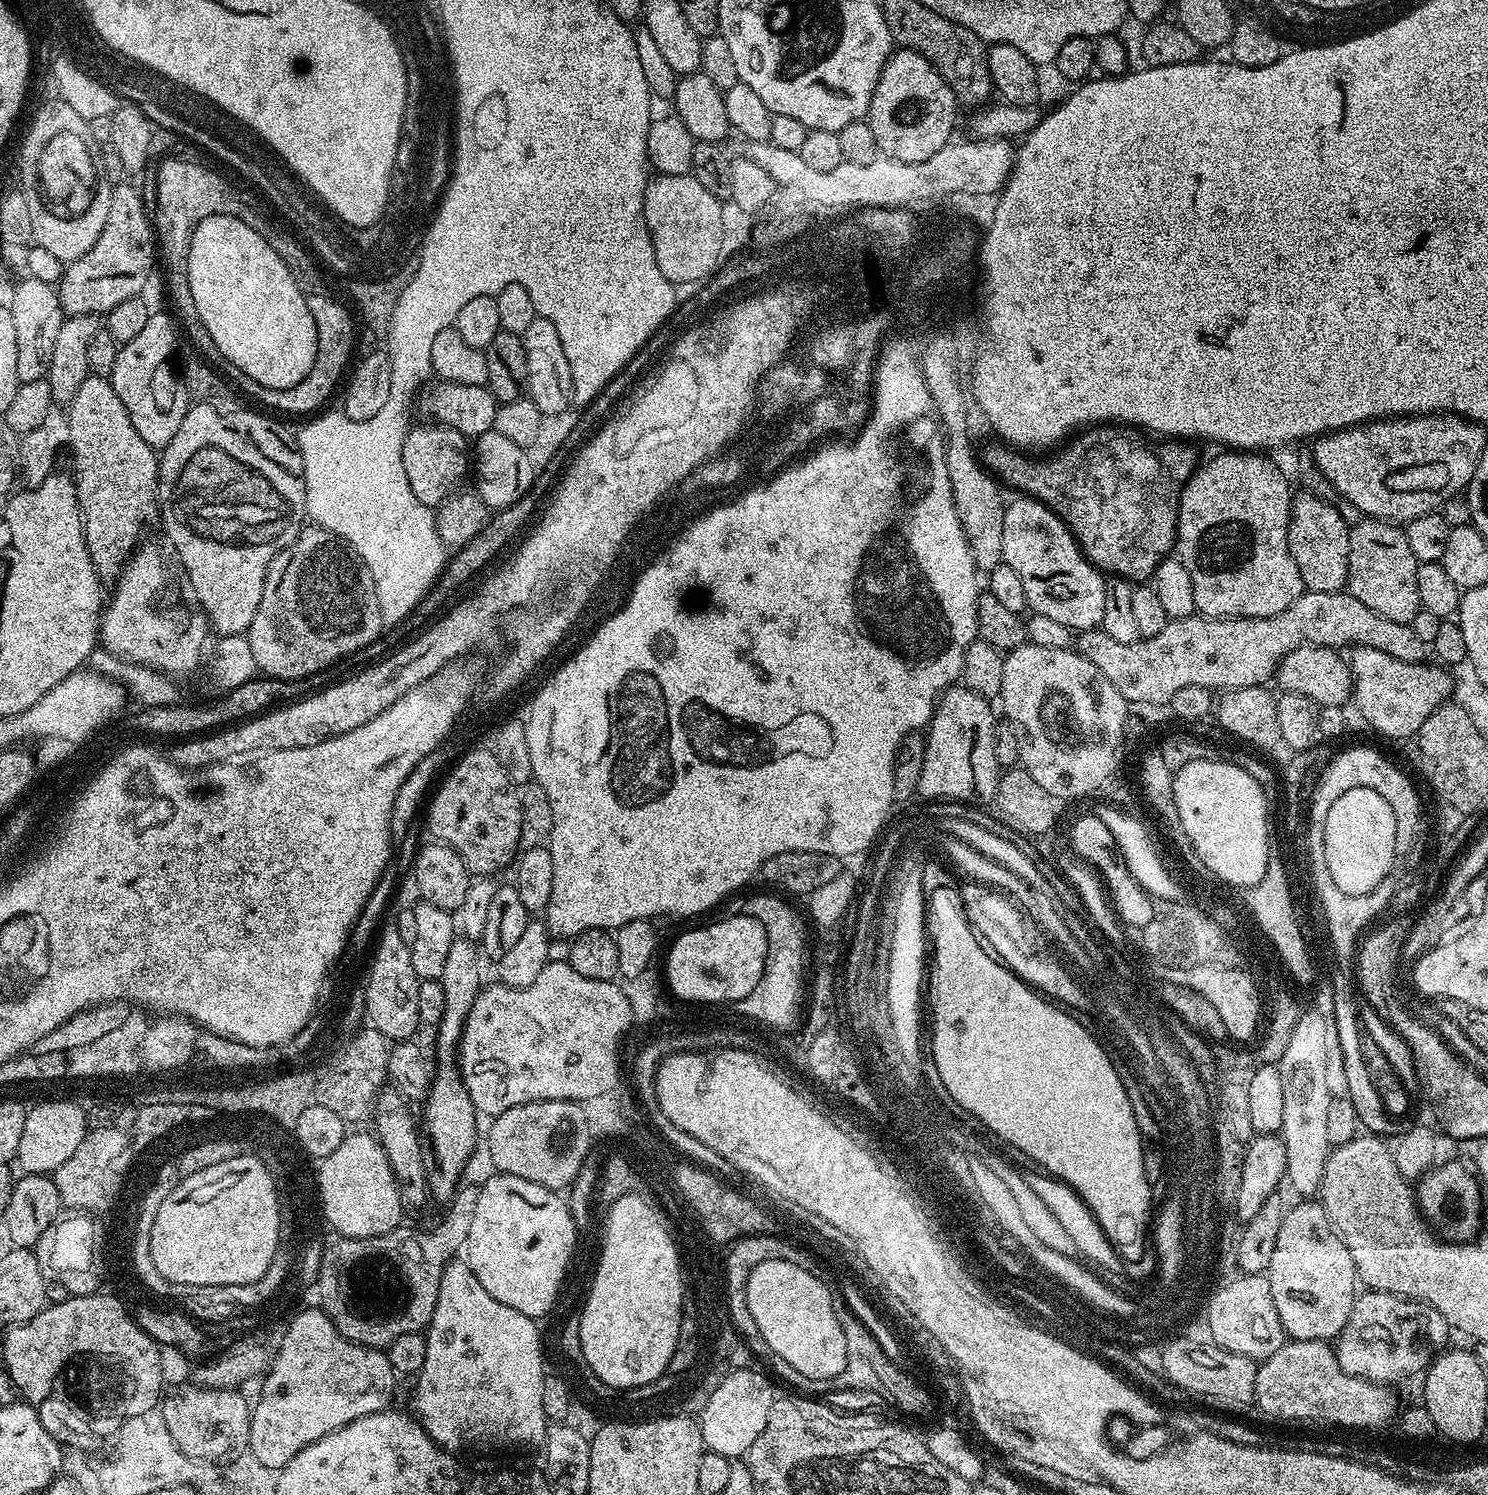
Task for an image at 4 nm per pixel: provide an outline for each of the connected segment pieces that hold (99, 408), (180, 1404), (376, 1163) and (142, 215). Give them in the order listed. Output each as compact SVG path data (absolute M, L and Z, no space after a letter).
M88 375L82 386L78 386L78 394L74 394L66 412L68 440L76 459L76 501L80 503L88 553L92 555L92 565L101 581L115 581L141 543L140 535L148 519L157 515L158 452L134 430L134 422L130 422L122 398L118 398L105 377Z
M180 1388L163 1397L162 1411L166 1422L166 1429L169 1430L171 1438L177 1444L177 1448L184 1455L192 1459L201 1460L202 1463L213 1466L228 1466L233 1461L239 1461L243 1452L249 1451L248 1439L252 1429L252 1408L250 1400L240 1393L236 1388Z
M349 1135L334 1154L330 1154L319 1165L320 1175L318 1182L324 1186L324 1196L327 1197L327 1209L322 1213L323 1219L332 1223L331 1227L344 1236L366 1237L378 1236L397 1228L402 1224L400 1218L400 1204L402 1197L396 1182L396 1175L388 1165L388 1159L375 1135L352 1136Z
M120 182L108 196L108 205L103 209L106 222L98 242L86 254L71 261L60 277L58 291L60 306L68 316L91 316L100 318L118 302L126 302L131 296L143 293L144 283L154 264L154 224L150 212L144 209L144 200L132 184Z

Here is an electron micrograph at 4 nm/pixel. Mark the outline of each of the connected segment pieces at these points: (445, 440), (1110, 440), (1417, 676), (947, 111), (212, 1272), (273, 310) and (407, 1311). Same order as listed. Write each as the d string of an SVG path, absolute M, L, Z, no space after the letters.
M435 422L428 423L425 428L414 428L405 435L402 466L418 502L439 506L451 497L457 491L455 488L467 478L468 468L470 472L470 440L457 428L446 428Z
M1092 426L1073 435L1063 447L1056 450L1061 452L1054 453L1052 457L1027 460L1023 451L1003 446L990 449L982 460L1001 481L1009 480L1014 487L1024 491L1021 493L1025 497L1039 500L1064 521L1068 531L1075 536L1080 551L1101 573L1144 582L1173 551L1181 493L1174 488L1174 480L1166 474L1166 468L1158 464L1158 458L1150 458L1150 452L1142 450L1142 446L1146 446L1146 442L1142 442L1144 435L1143 431L1132 426Z
M1353 647L1350 652L1350 667L1352 669L1352 698L1351 703L1356 704L1360 716L1376 732L1389 736L1395 742L1400 742L1405 736L1414 736L1419 733L1422 722L1430 718L1438 709L1445 707L1448 695L1452 692L1452 676L1447 667L1435 666L1427 668L1427 663L1417 662L1407 664L1398 658L1390 658L1382 654L1382 650L1373 648Z
M896 50L889 56L872 91L866 119L887 159L917 164L934 158L953 139L956 108L958 102L951 86L925 56L911 50Z
M241 1154L226 1162L218 1162L218 1166L200 1166L194 1174L184 1176L159 1207L150 1234L150 1252L158 1271L175 1286L180 1283L198 1286L248 1284L259 1279L275 1258L281 1243L276 1234L272 1185L264 1172L259 1155Z
M208 216L194 230L192 241L190 242L190 254L188 255L190 294L194 298L196 312L206 326L210 338L216 343L221 354L231 364L238 366L238 370L242 374L254 378L256 384L261 384L267 388L289 388L298 382L302 382L302 378L306 378L306 374L310 374L310 370L314 366L314 358L316 357L316 327L314 326L314 318L308 309L308 301L303 293L298 290L294 278L291 277L289 265L286 261L284 262L279 254L280 252L277 249L271 248L264 240L264 237L257 234L246 222L239 221L238 218L232 216Z
M360 1252L360 1256L352 1256L344 1268L340 1268L340 1284L332 1284L332 1292L324 1288L324 1296L319 1300L328 1300L328 1307L323 1311L332 1319L332 1325L353 1344L363 1344L366 1348L387 1349L402 1334L424 1332L432 1322L436 1300L428 1300L428 1296L420 1296L418 1290L408 1280L408 1272L392 1260L392 1256L384 1256L384 1252Z

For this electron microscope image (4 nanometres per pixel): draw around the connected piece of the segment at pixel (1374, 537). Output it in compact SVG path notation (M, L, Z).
M1361 518L1351 525L1349 532L1349 564L1347 591L1352 593L1362 606L1370 606L1382 618L1393 620L1399 624L1411 625L1417 612L1421 611L1418 598L1418 574L1416 573L1417 560L1414 550L1410 550L1410 542L1406 542L1406 534L1399 523L1375 518Z

